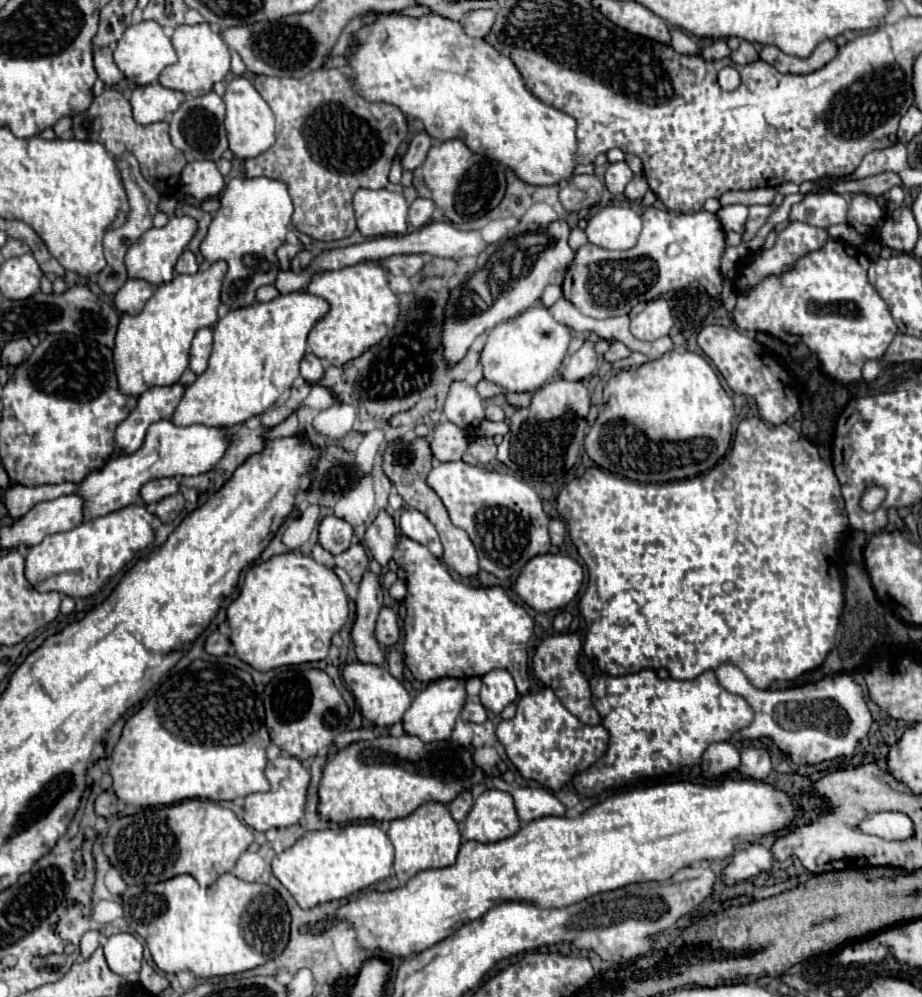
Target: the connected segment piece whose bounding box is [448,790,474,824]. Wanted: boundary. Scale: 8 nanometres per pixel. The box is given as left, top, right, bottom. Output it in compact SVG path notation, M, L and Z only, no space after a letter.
M464 790L454 802L450 802L448 804L448 810L450 810L450 814L452 814L452 818L460 824L464 818L466 818L466 814L470 812L470 808L472 808L472 794L470 794L470 790Z

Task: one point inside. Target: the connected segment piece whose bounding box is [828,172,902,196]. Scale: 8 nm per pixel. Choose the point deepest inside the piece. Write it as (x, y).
(881, 183)

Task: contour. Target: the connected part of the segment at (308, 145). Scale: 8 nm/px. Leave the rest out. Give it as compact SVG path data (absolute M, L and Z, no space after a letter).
M320 68L316 72L310 72L306 78L256 76L254 88L262 94L276 116L276 142L256 158L244 160L246 176L266 176L286 182L294 204L292 226L298 232L326 242L348 238L356 230L352 196L360 188L386 188L396 148L406 140L408 134L406 116L398 106L384 102L366 102L354 90L354 80L338 68Z

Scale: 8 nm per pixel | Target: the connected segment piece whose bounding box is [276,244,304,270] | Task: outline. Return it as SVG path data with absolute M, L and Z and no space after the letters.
M282 244L280 248L278 248L278 260L280 260L280 268L282 270L288 270L290 268L290 260L294 258L294 254L298 254L298 250L304 250L304 244L296 244L296 246L292 246L292 244Z

